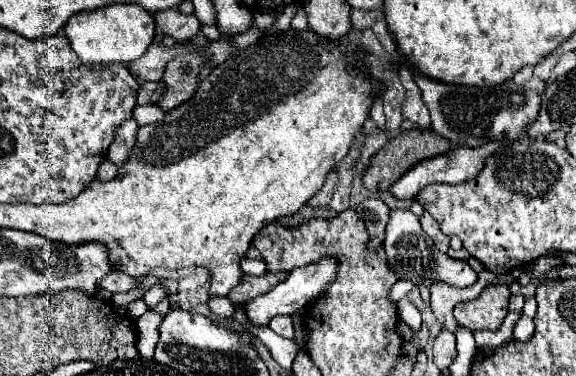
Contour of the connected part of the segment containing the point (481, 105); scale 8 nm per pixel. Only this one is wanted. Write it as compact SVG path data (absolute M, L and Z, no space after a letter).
M416 75L414 81L422 91L422 99L430 111L432 127L438 135L446 137L454 147L480 147L490 141L518 141L528 135L526 127L534 123L540 111L542 95L534 89L516 87L514 83L500 83L494 87L494 99L490 91L464 85L446 85L440 81L430 81L428 77Z

